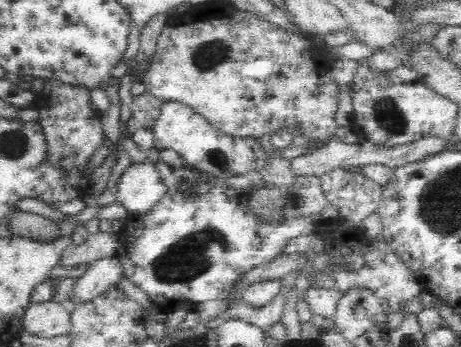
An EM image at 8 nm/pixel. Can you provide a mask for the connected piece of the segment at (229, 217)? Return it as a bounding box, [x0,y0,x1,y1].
[115,161,292,307]

